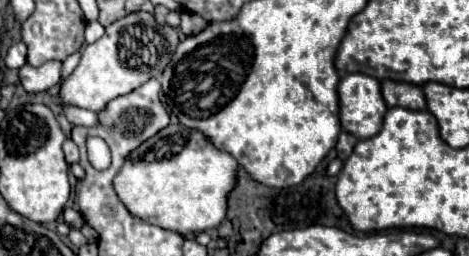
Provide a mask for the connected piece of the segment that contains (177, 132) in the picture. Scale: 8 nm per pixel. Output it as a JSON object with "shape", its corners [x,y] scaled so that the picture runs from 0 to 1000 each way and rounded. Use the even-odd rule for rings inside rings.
{"shape":[[[365,480],[271,613],[241,723],[284,840],[399,918],[471,879],[484,840],[484,770],[505,723],[505,660],[497,605],[467,590],[429,512]]]}

